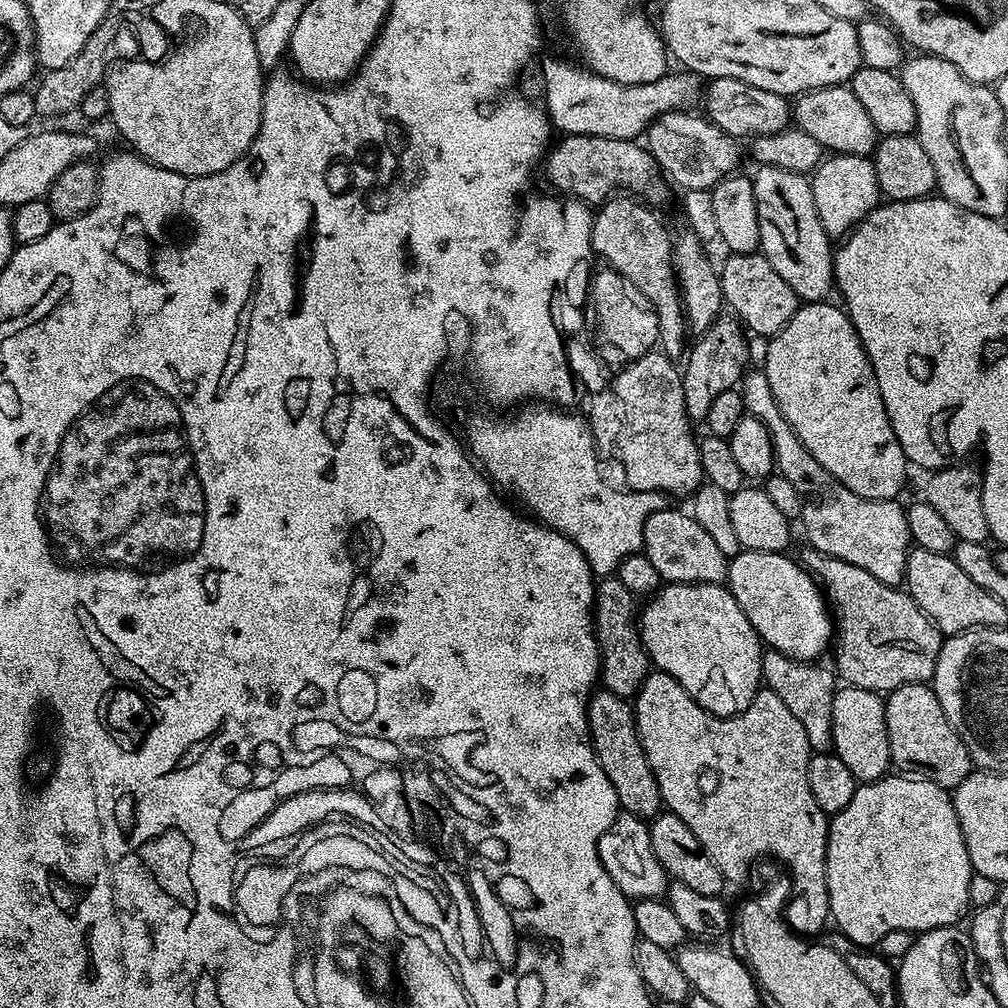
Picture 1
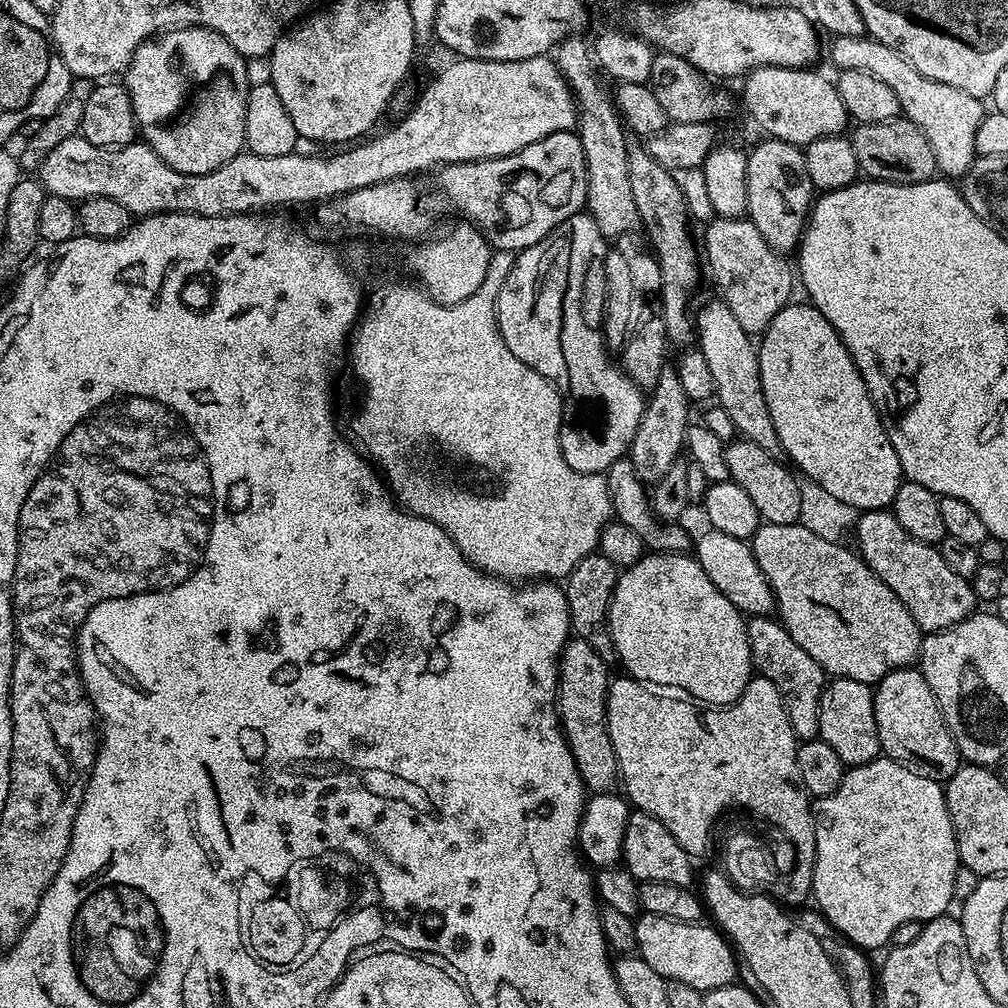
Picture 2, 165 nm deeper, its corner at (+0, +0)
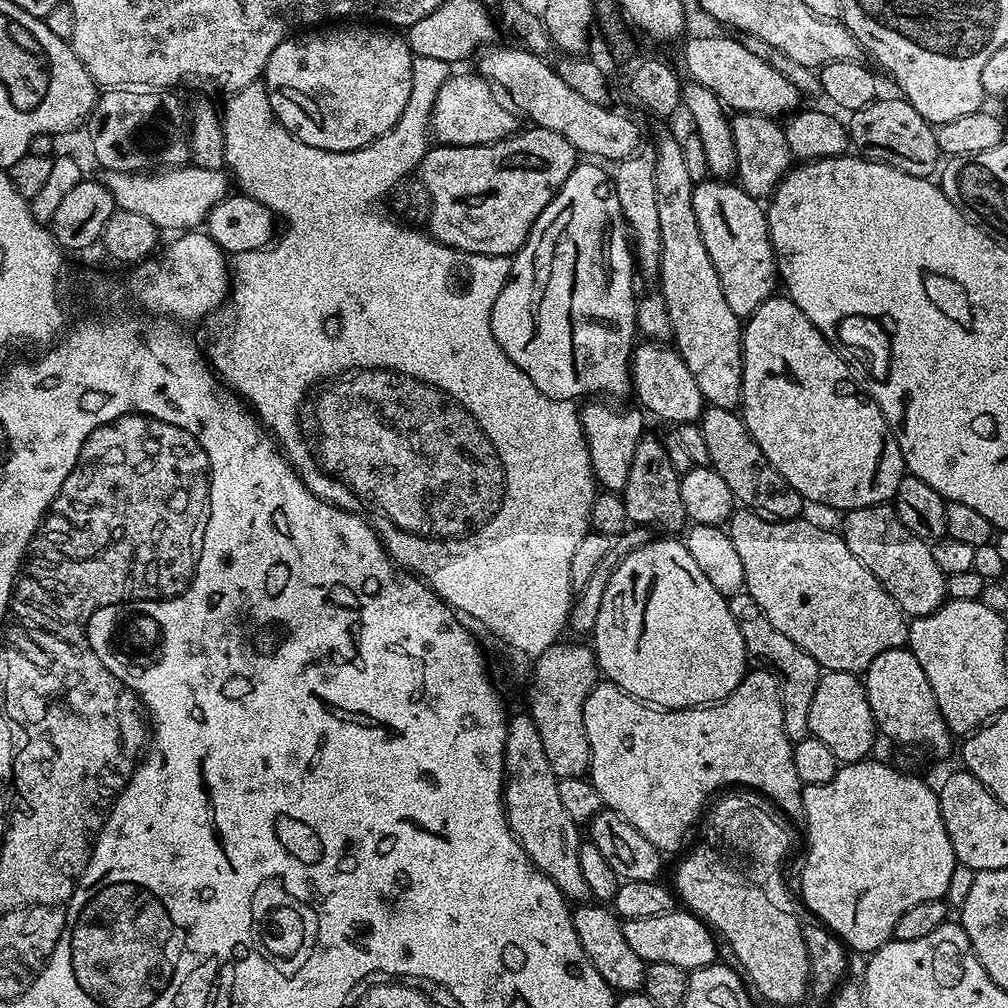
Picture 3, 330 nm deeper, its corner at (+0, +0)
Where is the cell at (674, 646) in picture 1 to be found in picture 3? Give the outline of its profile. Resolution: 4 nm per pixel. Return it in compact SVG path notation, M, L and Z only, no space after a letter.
M652 538L648 544L622 558L602 598L594 629L596 666L603 679L616 684L635 700L657 708L698 708L725 700L744 680L750 668L742 630L730 614L729 597L718 594L698 562L686 550L683 539Z

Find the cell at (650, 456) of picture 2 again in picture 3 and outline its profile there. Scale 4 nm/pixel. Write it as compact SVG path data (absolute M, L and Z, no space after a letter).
M646 434L638 442L638 450L634 450L634 462L630 462L630 478L626 478L622 493L629 521L651 530L661 528L664 534L679 533L686 524L680 477L681 473L670 466L670 454L666 454L663 439L655 440L652 434Z

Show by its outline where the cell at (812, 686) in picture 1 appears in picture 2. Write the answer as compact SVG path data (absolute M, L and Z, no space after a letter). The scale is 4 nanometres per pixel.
M748 616L748 641L755 671L759 675L770 678L778 686L778 694L782 694L782 702L786 706L786 718L790 718L790 726L794 730L797 741L817 739L820 735L820 699L824 693L826 673L780 623L779 619L767 616Z

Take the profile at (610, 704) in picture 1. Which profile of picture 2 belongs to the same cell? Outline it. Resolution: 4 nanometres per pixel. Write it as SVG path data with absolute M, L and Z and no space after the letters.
M575 638L569 639L560 654L560 682L556 685L556 710L560 714L560 729L568 743L568 749L576 769L580 775L581 782L589 793L610 792L617 787L620 778L620 767L614 754L614 746L610 742L608 723L606 722L606 706L608 705L608 676L609 665L585 640Z

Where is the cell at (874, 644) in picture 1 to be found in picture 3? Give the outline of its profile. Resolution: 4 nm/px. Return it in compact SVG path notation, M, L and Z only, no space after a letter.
M747 510L733 511L726 531L734 542L734 550L738 550L738 558L742 558L744 587L770 626L786 634L790 642L802 646L806 654L820 663L821 669L863 673L878 654L907 645L909 621L894 598L886 594L878 578L874 578L854 554L850 554L850 546L846 546L839 531L827 532L804 519L770 521Z

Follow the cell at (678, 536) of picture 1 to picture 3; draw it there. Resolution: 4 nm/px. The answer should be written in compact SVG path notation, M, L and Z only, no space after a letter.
M592 398L585 408L579 409L580 425L584 428L584 440L588 443L588 457L592 463L592 475L605 492L623 493L626 478L630 478L630 462L634 462L634 450L646 435L646 416L639 407L611 408L604 398Z

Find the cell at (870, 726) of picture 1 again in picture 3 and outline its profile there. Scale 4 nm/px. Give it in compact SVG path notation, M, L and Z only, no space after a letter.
M825 671L821 675L818 690L814 690L814 702L810 702L808 730L832 751L841 765L853 764L873 755L872 747L878 741L878 729L866 698L864 681L857 673Z

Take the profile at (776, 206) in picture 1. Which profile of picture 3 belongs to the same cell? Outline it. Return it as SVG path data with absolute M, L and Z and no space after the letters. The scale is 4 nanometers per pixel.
M753 112L733 115L731 121L736 155L735 175L740 187L746 190L746 194L757 198L771 197L794 164L792 151L786 142L784 124L779 119Z

